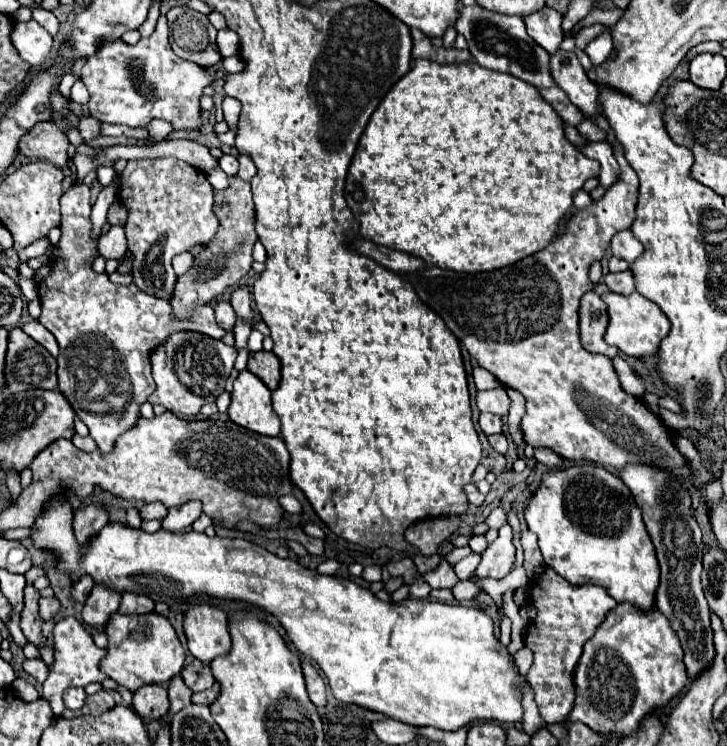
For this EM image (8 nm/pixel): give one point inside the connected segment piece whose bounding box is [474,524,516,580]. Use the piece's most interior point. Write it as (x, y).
(497, 559)

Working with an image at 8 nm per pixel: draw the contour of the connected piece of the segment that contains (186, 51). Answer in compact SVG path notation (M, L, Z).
M176 6L168 10L166 18L170 26L170 46L180 58L204 68L222 60L216 46L216 28L208 22L208 16L188 6Z

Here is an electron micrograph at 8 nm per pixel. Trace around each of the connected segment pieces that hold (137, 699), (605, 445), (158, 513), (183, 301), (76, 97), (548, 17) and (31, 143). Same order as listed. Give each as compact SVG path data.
M148 684L134 692L132 708L144 720L160 720L164 714L168 714L168 706L168 692L160 684Z
M614 142L612 146L614 146L614 156L616 156L616 160L618 160L618 164L620 164L620 178L616 180L616 184L612 184L612 186L606 190L606 194L604 194L600 200L592 202L588 208L576 210L576 212L572 214L572 218L568 220L566 230L564 230L562 234L556 234L556 236L552 238L552 242L550 242L544 250L540 250L540 252L536 252L536 254L532 254L532 256L528 256L528 258L524 258L524 260L520 260L520 262L516 262L516 264L512 264L512 266L506 266L506 268L500 268L500 270L492 270L492 272L482 272L482 274L458 274L458 272L442 270L442 268L436 268L436 266L426 266L424 270L418 270L418 272L412 272L412 274L404 274L404 278L414 286L418 298L420 298L430 310L434 310L436 314L440 314L440 318L446 322L448 330L466 346L466 350L470 352L470 356L476 358L476 362L478 362L482 368L490 370L504 386L518 390L518 392L526 398L526 414L524 414L524 418L522 418L522 430L524 430L524 442L526 442L526 444L530 444L530 446L534 446L534 448L550 448L550 450L554 450L558 456L562 456L562 458L566 458L566 460L596 462L596 464L602 464L602 466L610 468L612 472L614 472L614 470L620 470L620 468L622 468L624 464L628 464L628 462L634 462L634 464L650 464L650 462L652 462L654 466L668 468L668 470L672 470L674 474L678 474L680 478L688 480L688 478L690 478L690 470L688 470L686 460L682 458L682 454L680 454L680 452L676 450L676 446L674 446L672 432L670 432L666 426L662 426L662 420L660 420L656 414L652 414L652 412L648 410L648 406L644 406L638 398L626 394L626 392L620 388L620 382L618 382L618 376L616 376L616 372L614 372L614 368L612 368L610 358L606 358L606 356L602 356L602 354L592 354L592 352L584 350L582 344L580 344L580 338L578 338L578 306L580 306L580 298L584 296L584 292L588 292L588 290L594 288L594 282L588 278L588 270L590 270L590 266L592 266L596 260L602 260L602 258L604 258L606 248L610 246L612 236L614 236L616 232L620 232L620 230L630 228L632 222L634 222L634 218L636 218L636 212L634 212L634 210L636 210L636 202L638 202L638 176L636 176L636 172L632 170L632 166L626 162L622 144L620 144L620 142Z
M152 502L152 504L144 504L140 508L140 518L142 520L164 520L166 512L168 510L160 502Z
M230 176L230 184L226 190L214 190L214 214L220 222L220 232L216 238L196 254L196 266L176 278L176 290L172 294L172 308L178 318L188 318L196 306L212 304L218 296L224 294L226 288L234 286L242 276L248 274L252 264L252 246L258 240L254 232L254 202L250 192L250 182L240 180L238 176Z
M78 80L74 86L72 86L72 100L78 102L78 104L86 104L88 102L88 90L84 86L82 80Z
M554 8L538 10L536 14L530 14L528 18L522 18L528 30L528 36L534 38L536 44L540 44L548 54L554 54L564 40L562 34L562 14Z
M38 122L20 140L20 152L24 156L52 162L58 168L66 168L68 146L70 146L70 142L68 142L66 134L52 122Z

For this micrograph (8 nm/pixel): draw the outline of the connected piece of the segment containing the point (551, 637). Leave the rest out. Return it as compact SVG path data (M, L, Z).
M544 568L528 584L528 602L536 608L536 618L528 624L526 646L534 652L534 664L530 666L526 680L534 690L540 716L546 724L560 724L568 718L574 706L574 682L572 674L582 654L582 646L608 610L616 606L616 600L602 586L572 586L552 568Z

